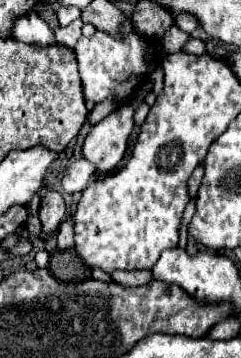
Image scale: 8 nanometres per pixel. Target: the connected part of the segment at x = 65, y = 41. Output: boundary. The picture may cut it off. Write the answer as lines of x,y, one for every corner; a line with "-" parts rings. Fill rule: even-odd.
75,20
75,22
71,22
69,26
57,26
57,28
53,30
57,44
63,44
63,46
73,48
75,42
79,40
79,36
81,36
81,26
83,26
81,20

